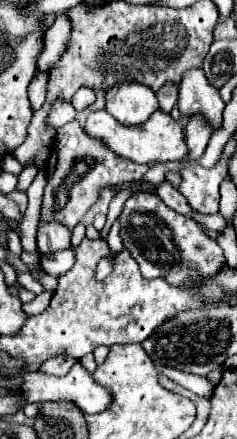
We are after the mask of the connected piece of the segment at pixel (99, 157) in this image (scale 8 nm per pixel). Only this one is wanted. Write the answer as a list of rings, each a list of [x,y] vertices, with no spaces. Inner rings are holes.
[[[72,120],[58,128],[50,158],[46,162],[48,184],[44,188],[44,202],[40,210],[40,222],[48,218],[56,218],[56,222],[64,222],[70,230],[80,222],[84,212],[98,200],[98,192],[112,184],[122,184],[128,180],[140,180],[150,166],[140,166],[128,162],[126,158],[116,158],[108,146],[96,142],[84,134],[84,128],[78,120]]]

